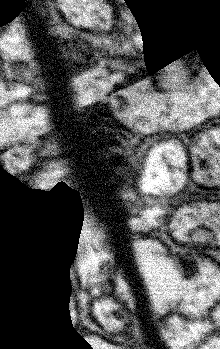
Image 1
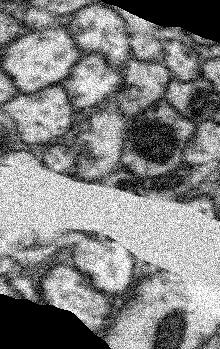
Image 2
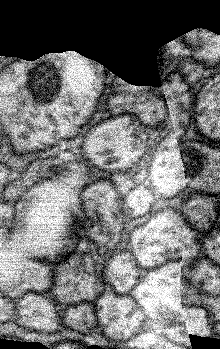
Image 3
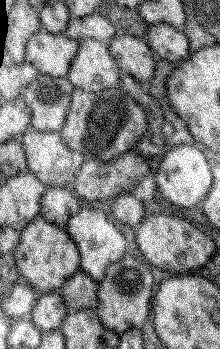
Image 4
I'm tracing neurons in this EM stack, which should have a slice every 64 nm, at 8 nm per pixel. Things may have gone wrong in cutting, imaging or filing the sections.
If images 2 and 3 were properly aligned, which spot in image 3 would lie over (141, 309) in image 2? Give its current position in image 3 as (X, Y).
(75, 114)

